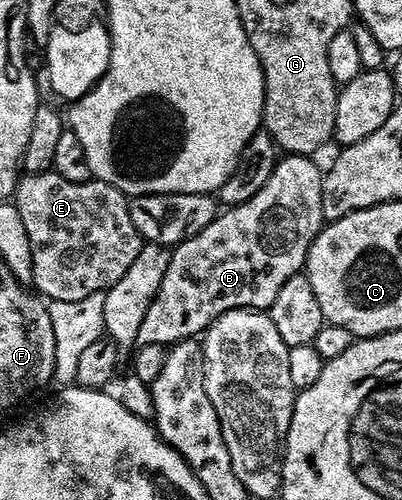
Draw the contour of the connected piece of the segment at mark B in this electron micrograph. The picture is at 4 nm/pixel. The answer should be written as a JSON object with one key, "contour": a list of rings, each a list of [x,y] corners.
{"contour":[[[308,156],[281,157],[276,163],[274,172],[270,172],[270,180],[266,180],[266,184],[262,184],[262,189],[254,192],[254,196],[250,196],[250,200],[246,200],[246,204],[227,207],[223,212],[217,213],[216,219],[210,224],[206,224],[206,228],[202,228],[202,232],[190,236],[190,240],[182,240],[177,246],[171,247],[166,264],[166,276],[162,276],[162,284],[158,284],[158,292],[154,296],[154,300],[150,304],[150,308],[146,308],[146,316],[142,316],[142,325],[138,327],[136,346],[162,344],[167,348],[172,343],[180,342],[184,338],[196,338],[203,335],[204,331],[208,329],[208,323],[212,322],[218,315],[225,314],[228,310],[259,310],[264,312],[274,304],[274,296],[278,296],[278,288],[282,288],[282,284],[286,284],[286,280],[290,280],[290,276],[299,274],[305,269],[310,244],[316,239],[326,222],[322,212],[322,180],[324,175],[321,167],[316,167],[312,161],[313,159]]]}

